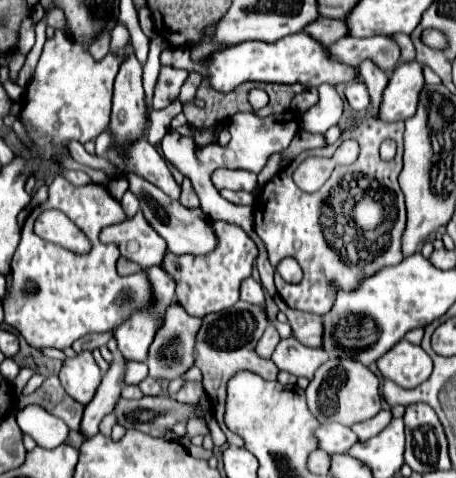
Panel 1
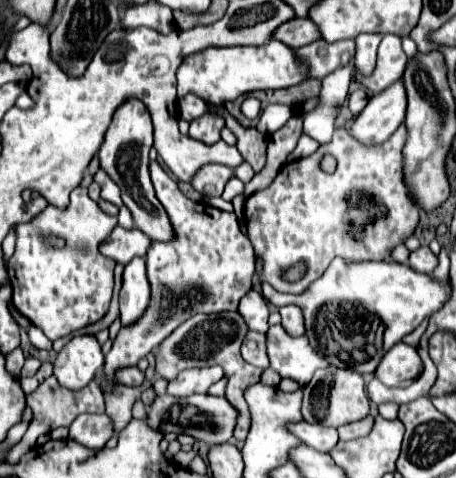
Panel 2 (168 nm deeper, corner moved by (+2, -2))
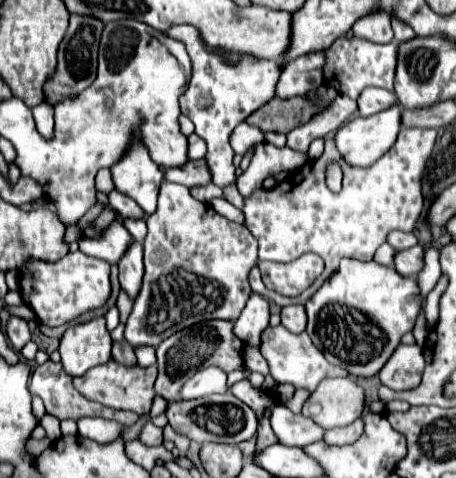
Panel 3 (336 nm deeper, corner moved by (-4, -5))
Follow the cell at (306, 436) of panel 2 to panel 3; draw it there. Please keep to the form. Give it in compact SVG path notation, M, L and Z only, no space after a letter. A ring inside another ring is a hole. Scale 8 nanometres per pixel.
M275 405L269 421L271 421L271 429L277 435L277 441L289 447L305 447L313 441L321 441L325 433L309 417L295 415L285 405Z

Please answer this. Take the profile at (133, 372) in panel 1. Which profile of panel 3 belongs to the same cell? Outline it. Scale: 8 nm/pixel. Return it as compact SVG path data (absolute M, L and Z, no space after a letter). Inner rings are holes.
M153 345L135 347L135 355L137 355L137 363L143 367L149 367L155 363L155 347Z

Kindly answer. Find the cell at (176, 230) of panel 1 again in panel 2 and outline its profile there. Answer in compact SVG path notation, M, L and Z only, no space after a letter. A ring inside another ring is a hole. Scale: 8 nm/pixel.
M139 98L125 100L113 114L111 126L105 132L105 140L99 148L101 168L119 184L123 204L131 210L135 226L145 232L151 240L169 242L173 240L173 224L165 214L165 208L155 196L153 184L149 180L149 150L153 146L153 122L145 104Z

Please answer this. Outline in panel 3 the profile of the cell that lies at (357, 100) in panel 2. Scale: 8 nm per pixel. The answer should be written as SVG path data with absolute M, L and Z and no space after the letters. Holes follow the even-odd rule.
M367 87L359 95L357 103L359 103L361 117L371 117L371 115L375 115L379 111L385 111L385 109L397 105L397 97L395 97L393 91L379 89L379 87Z

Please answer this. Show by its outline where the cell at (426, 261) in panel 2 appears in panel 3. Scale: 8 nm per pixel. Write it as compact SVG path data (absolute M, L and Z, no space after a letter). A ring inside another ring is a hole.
M421 245L397 251L395 253L395 271L403 277L417 275L423 267L423 253L425 253L425 249Z

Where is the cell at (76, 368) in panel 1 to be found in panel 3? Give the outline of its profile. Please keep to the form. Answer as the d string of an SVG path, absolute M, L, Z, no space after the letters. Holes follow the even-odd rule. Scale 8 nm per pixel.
M105 317L67 327L59 345L63 369L77 377L95 365L107 363L111 357L111 341Z

